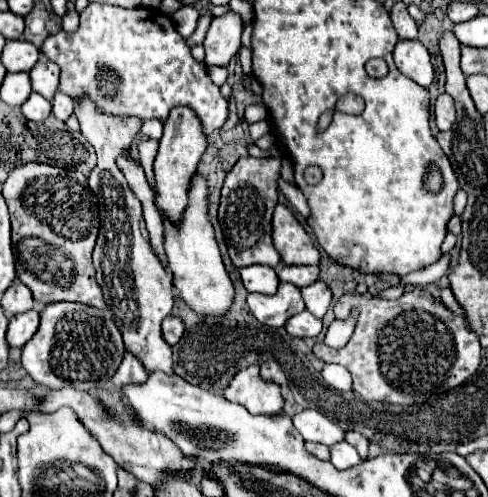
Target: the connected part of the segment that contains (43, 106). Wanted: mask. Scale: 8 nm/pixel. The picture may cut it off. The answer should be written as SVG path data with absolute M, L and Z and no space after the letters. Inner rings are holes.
M32 93L20 109L22 109L22 113L24 113L24 117L28 121L42 121L42 119L46 119L52 113L50 101L40 97L38 93Z

